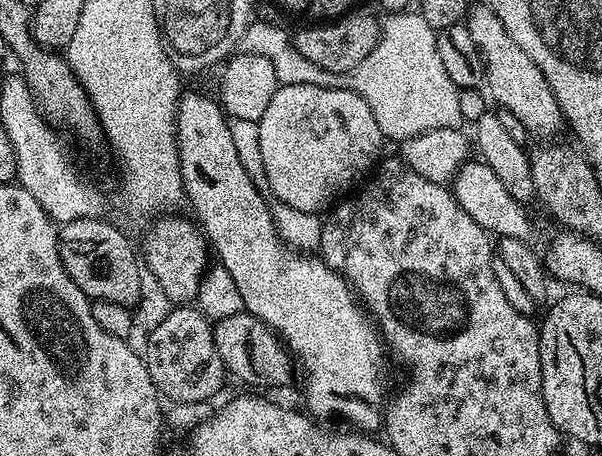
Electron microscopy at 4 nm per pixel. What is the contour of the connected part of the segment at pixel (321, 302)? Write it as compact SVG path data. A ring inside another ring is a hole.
M187 90L178 101L178 156L180 157L180 171L182 173L182 190L184 192L185 202L190 203L194 210L193 218L203 235L212 244L212 251L218 254L217 262L228 273L232 273L232 281L236 281L236 289L240 289L242 306L249 314L256 316L260 321L264 321L270 328L277 331L278 338L286 344L286 350L296 360L300 368L300 375L306 378L306 404L305 410L313 418L319 421L330 421L326 419L347 419L351 428L357 429L363 433L374 433L383 426L384 408L388 402L386 395L386 375L382 370L386 367L387 356L384 354L384 344L382 336L378 334L378 329L374 325L373 318L368 314L365 307L362 306L355 290L347 283L343 275L339 275L329 265L321 259L310 253L299 253L286 246L279 237L278 231L274 227L274 218L270 212L270 203L267 196L256 185L252 185L252 177L244 173L244 165L240 165L240 157L236 153L236 144L232 141L232 129L228 122L228 116L222 109L222 104L217 98L209 99L206 95L197 95L196 92Z

